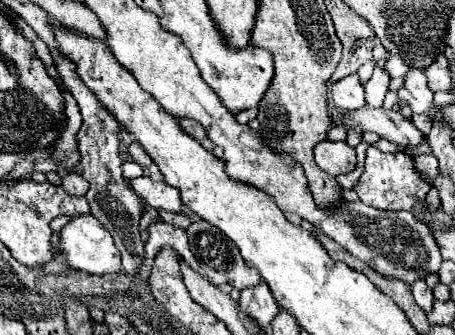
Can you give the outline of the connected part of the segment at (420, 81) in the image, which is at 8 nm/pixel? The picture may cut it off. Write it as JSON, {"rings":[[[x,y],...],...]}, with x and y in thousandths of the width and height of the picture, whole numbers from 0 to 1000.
{"rings":[[[912,203],[899,209],[890,251],[877,269],[877,293],[903,316],[908,340],[934,340],[952,310],[952,275],[938,257],[938,227]]]}

